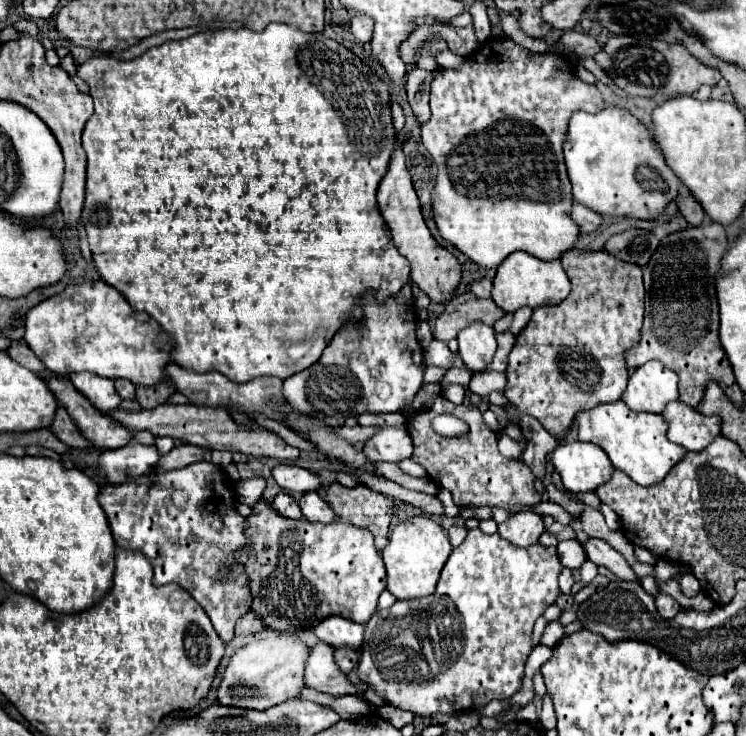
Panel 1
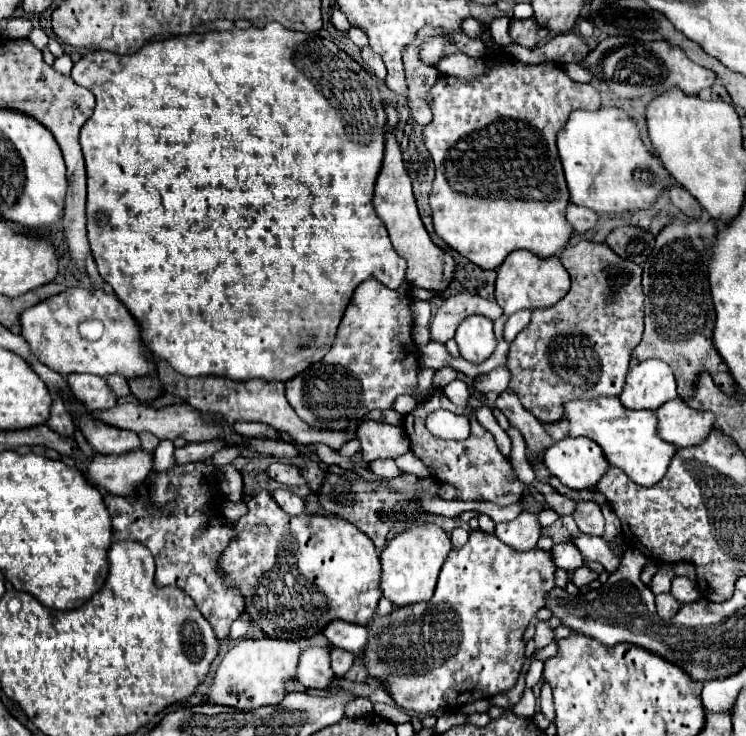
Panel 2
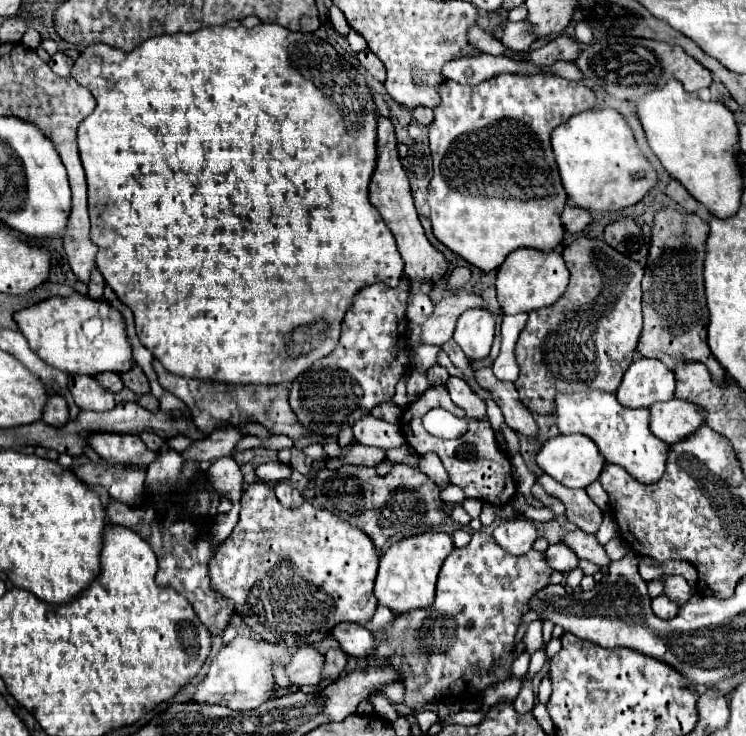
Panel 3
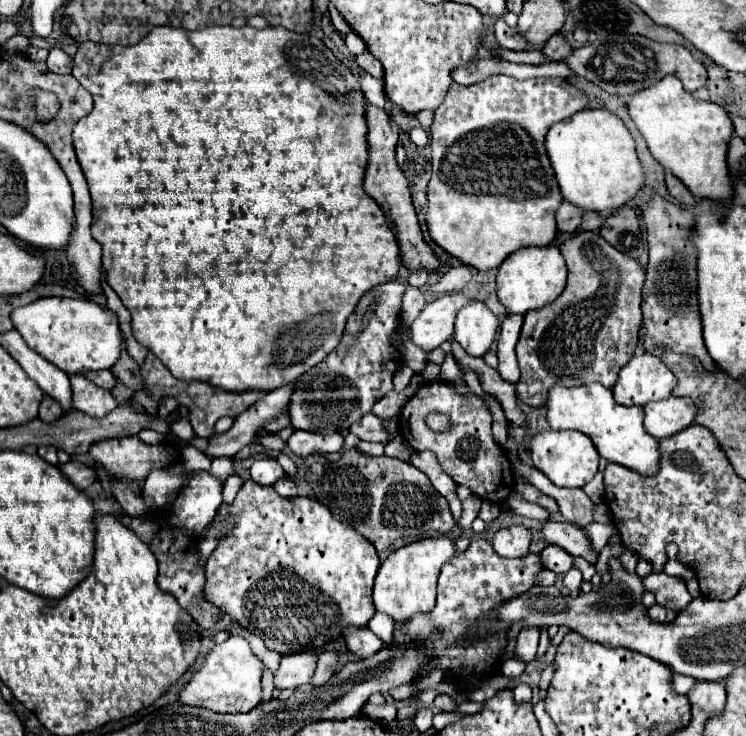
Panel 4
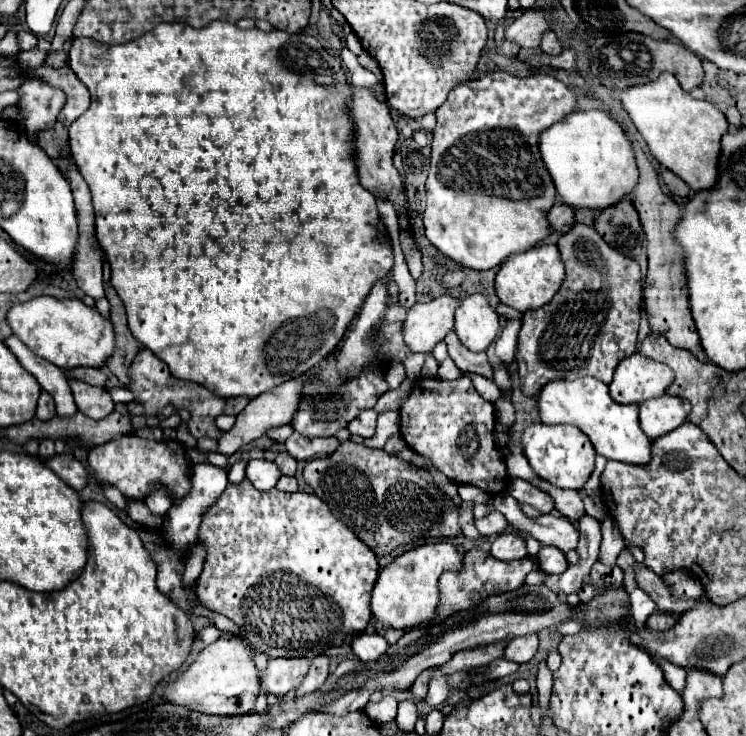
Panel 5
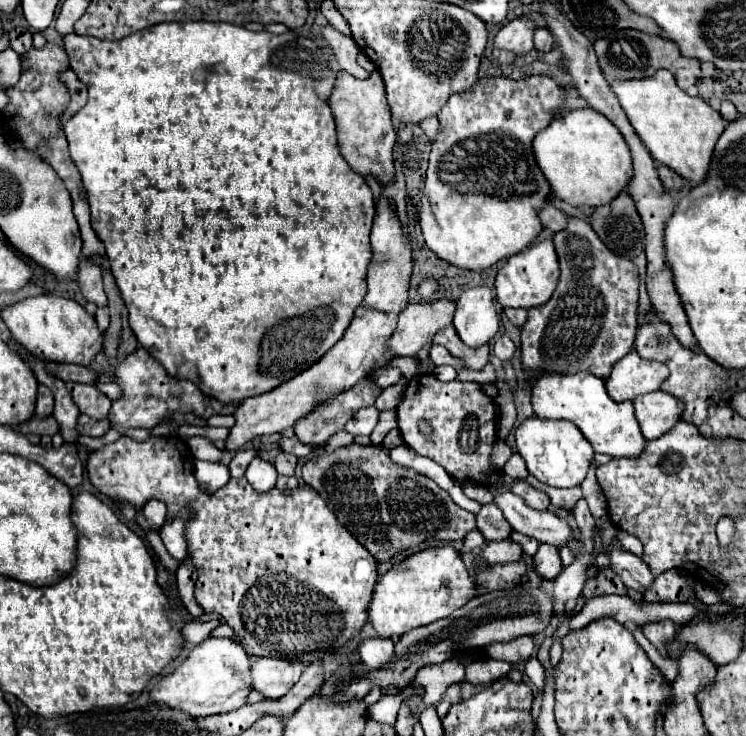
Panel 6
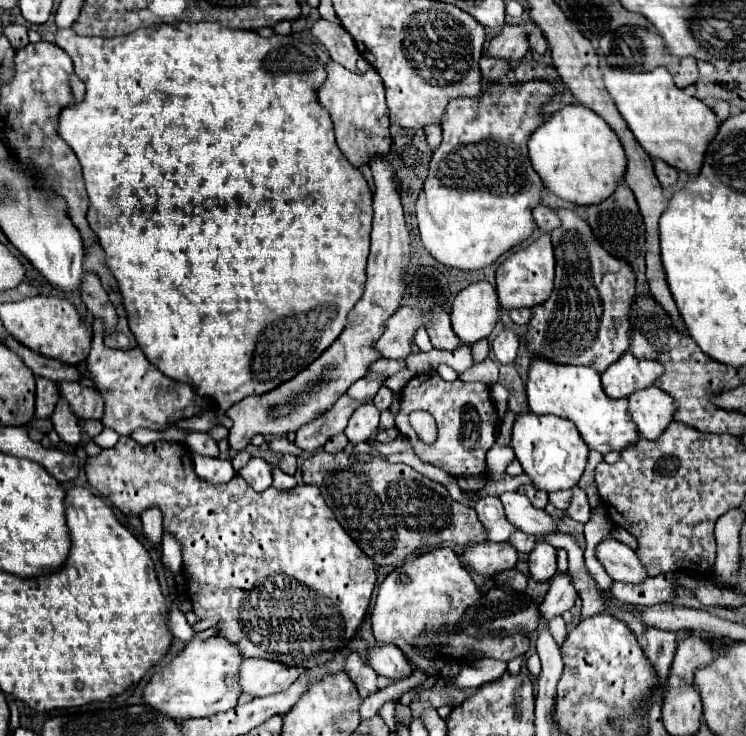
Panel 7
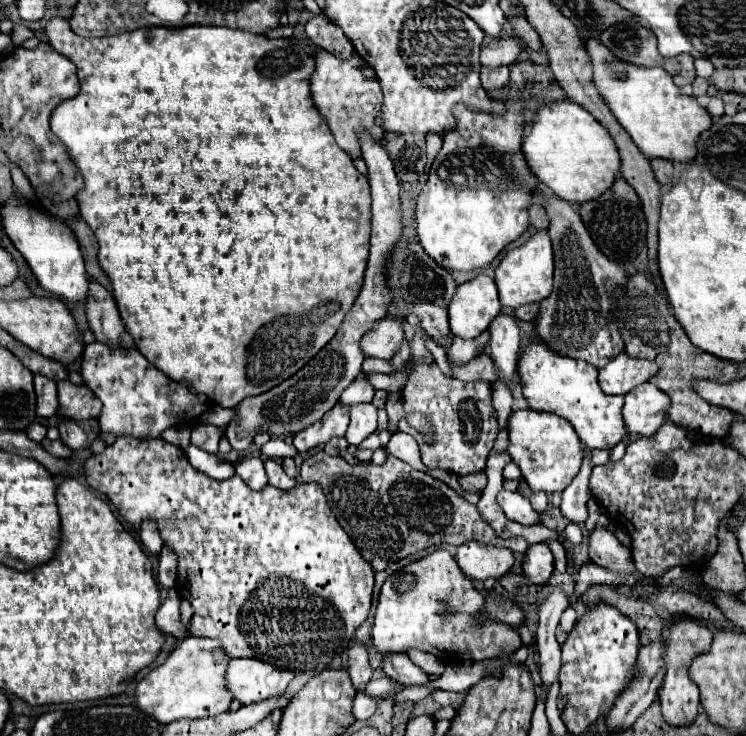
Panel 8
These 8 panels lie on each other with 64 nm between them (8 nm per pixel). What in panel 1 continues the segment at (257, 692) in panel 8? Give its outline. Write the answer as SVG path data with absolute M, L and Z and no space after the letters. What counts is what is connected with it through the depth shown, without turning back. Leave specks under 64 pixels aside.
M318 642L306 660L304 666L304 682L308 688L314 688L318 692L326 692L332 696L360 696L362 690L348 682L348 678L338 670L334 662L334 648L326 642Z

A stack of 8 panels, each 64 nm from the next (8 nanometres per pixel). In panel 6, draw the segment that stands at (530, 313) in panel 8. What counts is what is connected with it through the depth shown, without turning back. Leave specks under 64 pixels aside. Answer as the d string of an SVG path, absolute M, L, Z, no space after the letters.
M506 308L504 310L504 314L508 316L508 320L512 322L512 324L516 324L516 326L522 326L524 322L526 322L526 318L528 318L528 310L524 310L524 308Z

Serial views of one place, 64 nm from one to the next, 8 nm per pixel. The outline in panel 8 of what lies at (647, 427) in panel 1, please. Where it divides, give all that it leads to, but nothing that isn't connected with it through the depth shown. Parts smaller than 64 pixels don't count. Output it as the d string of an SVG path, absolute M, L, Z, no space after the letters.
M532 336L518 358L518 374L530 408L538 412L552 412L568 420L586 446L612 448L628 434L622 420L624 398L604 394L598 386L598 368L588 362L558 356L538 336Z

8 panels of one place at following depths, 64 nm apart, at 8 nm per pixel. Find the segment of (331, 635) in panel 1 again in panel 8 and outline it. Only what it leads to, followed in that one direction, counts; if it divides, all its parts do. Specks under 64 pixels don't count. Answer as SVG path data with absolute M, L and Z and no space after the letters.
M388 654L382 658L382 670L404 686L432 686L434 680L428 672L416 666L406 654Z

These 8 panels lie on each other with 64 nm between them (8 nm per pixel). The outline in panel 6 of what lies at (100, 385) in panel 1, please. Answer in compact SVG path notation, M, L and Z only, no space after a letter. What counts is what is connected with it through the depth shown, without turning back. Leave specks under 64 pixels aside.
M66 382L66 388L72 394L72 400L78 406L80 414L86 414L86 416L90 416L94 420L106 418L112 400L106 394L102 394L96 386Z

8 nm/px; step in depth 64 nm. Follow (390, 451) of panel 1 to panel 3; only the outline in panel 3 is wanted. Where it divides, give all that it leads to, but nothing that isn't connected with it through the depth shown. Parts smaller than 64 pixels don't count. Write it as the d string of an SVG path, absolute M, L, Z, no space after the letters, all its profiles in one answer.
M372 414L362 418L358 424L354 424L352 430L354 430L354 438L366 446L378 446L388 450L404 444L404 436L398 424L384 422L380 418L374 418Z

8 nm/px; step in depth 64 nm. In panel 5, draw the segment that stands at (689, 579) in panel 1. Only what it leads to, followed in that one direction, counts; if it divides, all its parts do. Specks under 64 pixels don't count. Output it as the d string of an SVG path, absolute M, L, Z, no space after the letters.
M636 562L634 564L634 580L638 584L638 588L642 588L658 606L658 610L672 610L674 614L680 614L682 610L692 608L694 604L698 604L698 600L676 600L670 596L670 592L666 590L664 582L660 576L656 576L652 570L648 570L646 564Z

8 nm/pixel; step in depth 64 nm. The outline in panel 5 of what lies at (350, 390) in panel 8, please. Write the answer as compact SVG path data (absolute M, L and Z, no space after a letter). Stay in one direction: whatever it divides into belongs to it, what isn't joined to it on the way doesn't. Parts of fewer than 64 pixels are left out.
M390 362L390 364L388 364L388 370L386 370L386 374L384 374L384 378L386 378L386 382L388 382L390 388L398 388L400 382L406 378L404 366L402 366L400 362Z

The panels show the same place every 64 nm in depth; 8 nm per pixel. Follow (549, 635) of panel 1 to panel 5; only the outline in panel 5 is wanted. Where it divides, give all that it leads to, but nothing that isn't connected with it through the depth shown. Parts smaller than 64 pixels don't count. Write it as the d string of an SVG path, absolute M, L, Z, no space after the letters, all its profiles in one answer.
M528 634L528 636L520 636L520 638L512 638L506 648L504 648L504 656L506 660L512 662L530 662L534 658L538 650L538 636L536 634Z

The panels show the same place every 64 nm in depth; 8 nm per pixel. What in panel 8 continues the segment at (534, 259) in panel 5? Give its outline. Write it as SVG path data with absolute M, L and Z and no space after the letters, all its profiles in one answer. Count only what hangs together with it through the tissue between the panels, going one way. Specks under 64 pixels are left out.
M538 230L520 248L510 250L496 268L496 286L500 290L502 306L518 308L530 302L544 300L552 292L552 274L554 274L552 240L546 230Z

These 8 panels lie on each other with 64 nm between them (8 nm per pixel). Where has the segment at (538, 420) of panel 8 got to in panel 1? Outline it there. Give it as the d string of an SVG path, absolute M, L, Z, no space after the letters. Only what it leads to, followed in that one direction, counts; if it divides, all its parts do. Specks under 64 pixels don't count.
M560 442L552 452L550 452L550 462L554 466L554 470L562 476L562 484L566 486L566 490L572 492L594 492L600 484L608 482L614 466L610 462L610 458L606 456L606 452L600 446L594 446L592 442Z

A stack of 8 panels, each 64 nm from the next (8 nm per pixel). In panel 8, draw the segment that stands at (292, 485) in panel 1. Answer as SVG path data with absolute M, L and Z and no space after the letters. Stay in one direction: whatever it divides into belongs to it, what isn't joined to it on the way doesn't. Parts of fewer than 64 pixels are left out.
M244 458L242 462L234 464L236 474L252 488L252 490L260 490L268 484L266 472L264 472L264 462L262 458Z

